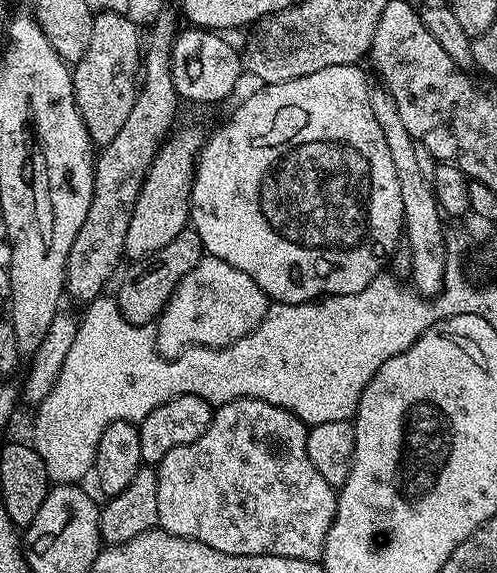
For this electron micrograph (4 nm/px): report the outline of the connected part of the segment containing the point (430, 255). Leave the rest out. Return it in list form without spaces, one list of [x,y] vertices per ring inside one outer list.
[[[381,86],[374,87],[369,97],[375,122],[379,122],[379,130],[383,130],[383,138],[387,141],[387,150],[391,150],[391,162],[399,178],[399,198],[403,198],[405,207],[403,234],[411,240],[411,284],[422,296],[432,298],[445,285],[445,267],[449,257],[444,224],[446,221],[443,219],[441,207],[437,205],[432,183],[423,178],[418,169],[417,159],[414,157],[417,141],[411,134],[407,134],[407,126],[403,126],[403,118],[395,107],[395,98],[391,98],[391,94]]]

